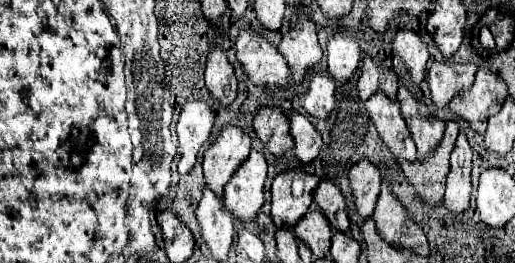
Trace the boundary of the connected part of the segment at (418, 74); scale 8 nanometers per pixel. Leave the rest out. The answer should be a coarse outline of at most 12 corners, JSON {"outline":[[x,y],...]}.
{"outline":[[398,31],[392,53],[404,61],[414,85],[426,77],[430,55],[418,33]]}

